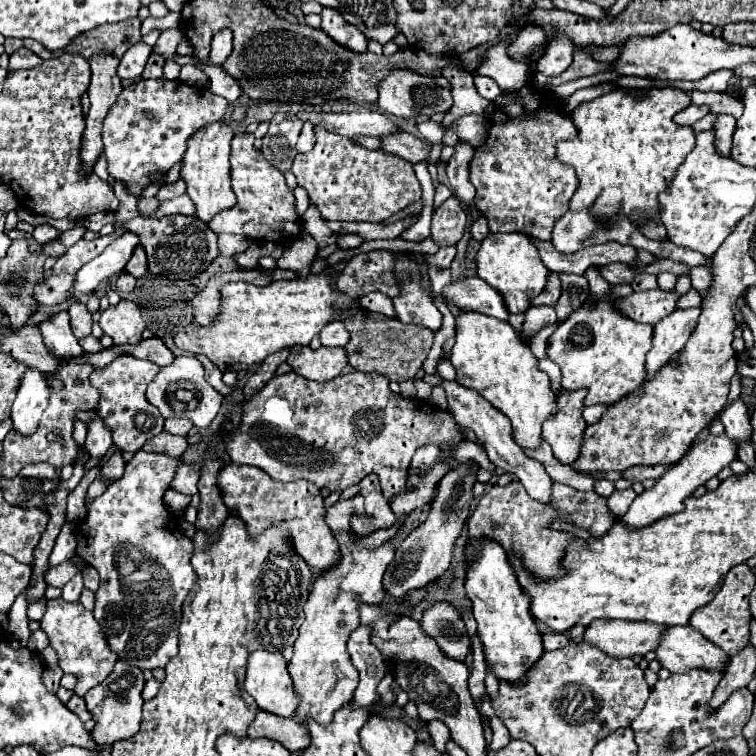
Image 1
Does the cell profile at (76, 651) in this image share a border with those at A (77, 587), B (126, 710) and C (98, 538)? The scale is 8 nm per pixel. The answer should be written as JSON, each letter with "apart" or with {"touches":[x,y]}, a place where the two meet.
{"A":{"touches":[69,601]},"B":{"touches":[102,681]},"C":{"touches":[104,635]}}

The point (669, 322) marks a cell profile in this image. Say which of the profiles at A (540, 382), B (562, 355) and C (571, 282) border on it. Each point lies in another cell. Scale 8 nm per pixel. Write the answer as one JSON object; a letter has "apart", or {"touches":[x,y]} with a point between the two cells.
{"A":"apart","B":{"touches":[648,352]},"C":"apart"}

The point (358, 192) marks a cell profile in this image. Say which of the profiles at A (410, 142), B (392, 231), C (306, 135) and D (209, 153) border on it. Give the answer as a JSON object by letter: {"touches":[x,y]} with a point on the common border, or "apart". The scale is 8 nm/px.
{"A":{"touches":[397,156]},"B":{"touches":[354,221]},"C":{"touches":[314,142]},"D":"apart"}

